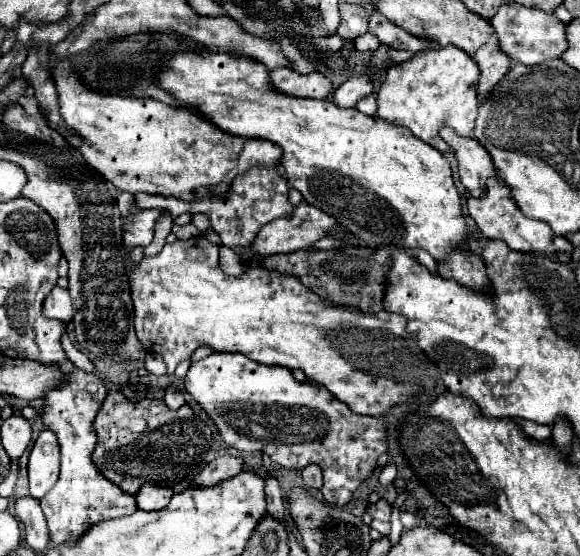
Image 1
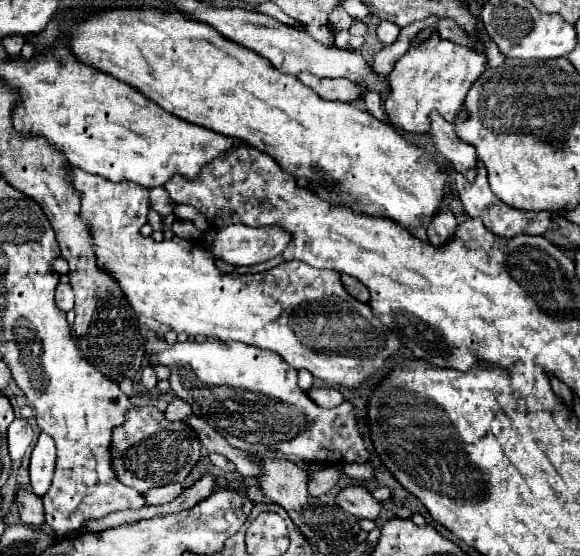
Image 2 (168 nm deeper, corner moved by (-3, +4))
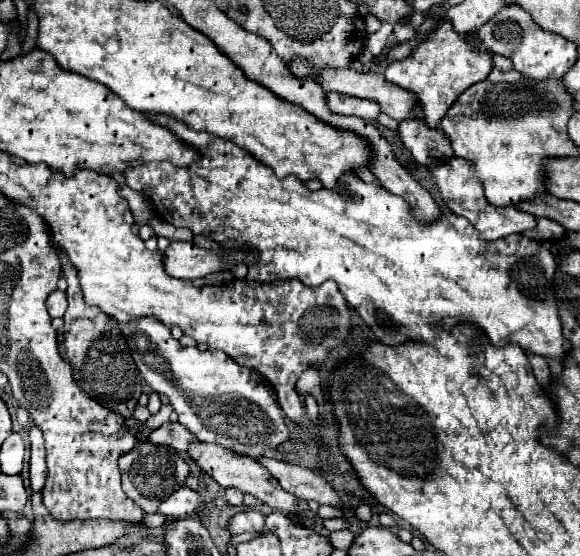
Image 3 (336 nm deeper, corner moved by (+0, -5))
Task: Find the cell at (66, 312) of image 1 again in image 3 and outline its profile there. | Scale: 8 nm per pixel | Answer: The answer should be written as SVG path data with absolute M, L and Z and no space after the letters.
M53 291L49 297L47 297L47 311L51 317L63 317L67 309L67 295L63 291Z

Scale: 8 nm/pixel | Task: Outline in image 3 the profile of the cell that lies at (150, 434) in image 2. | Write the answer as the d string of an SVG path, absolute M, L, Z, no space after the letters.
M139 441L137 447L119 459L119 469L123 475L123 491L139 505L145 513L157 513L159 505L171 495L171 455L177 455L169 447L151 445Z

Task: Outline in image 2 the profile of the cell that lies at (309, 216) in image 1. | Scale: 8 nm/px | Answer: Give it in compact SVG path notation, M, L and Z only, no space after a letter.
M232 224L232 226L224 226L224 228L208 232L202 242L210 250L210 254L214 254L214 258L218 258L218 260L224 260L224 262L236 264L236 266L252 266L252 264L260 264L260 262L266 262L266 260L282 254L284 248L290 244L290 240L292 240L290 232L284 228L278 228L278 226L252 228L252 226Z

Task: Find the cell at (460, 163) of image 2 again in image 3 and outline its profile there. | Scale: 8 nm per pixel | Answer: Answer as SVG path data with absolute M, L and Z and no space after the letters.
M405 119L399 123L399 137L405 147L413 153L415 161L421 165L431 165L435 159L431 157L431 149L443 143L445 133L427 127L421 119Z

